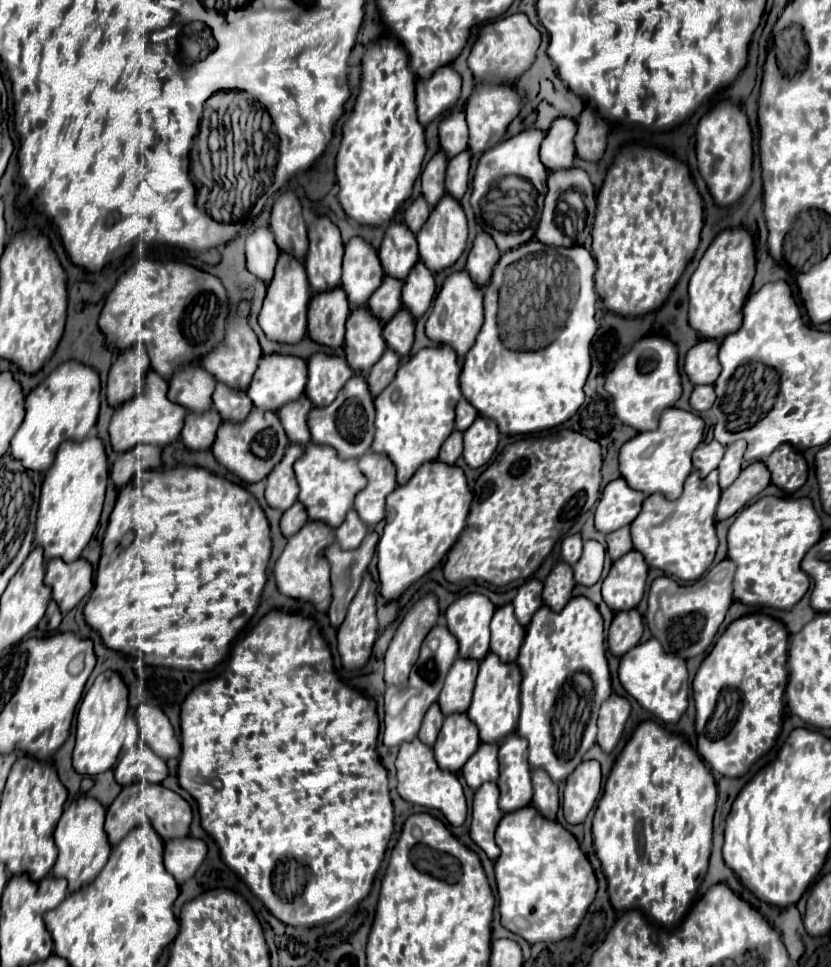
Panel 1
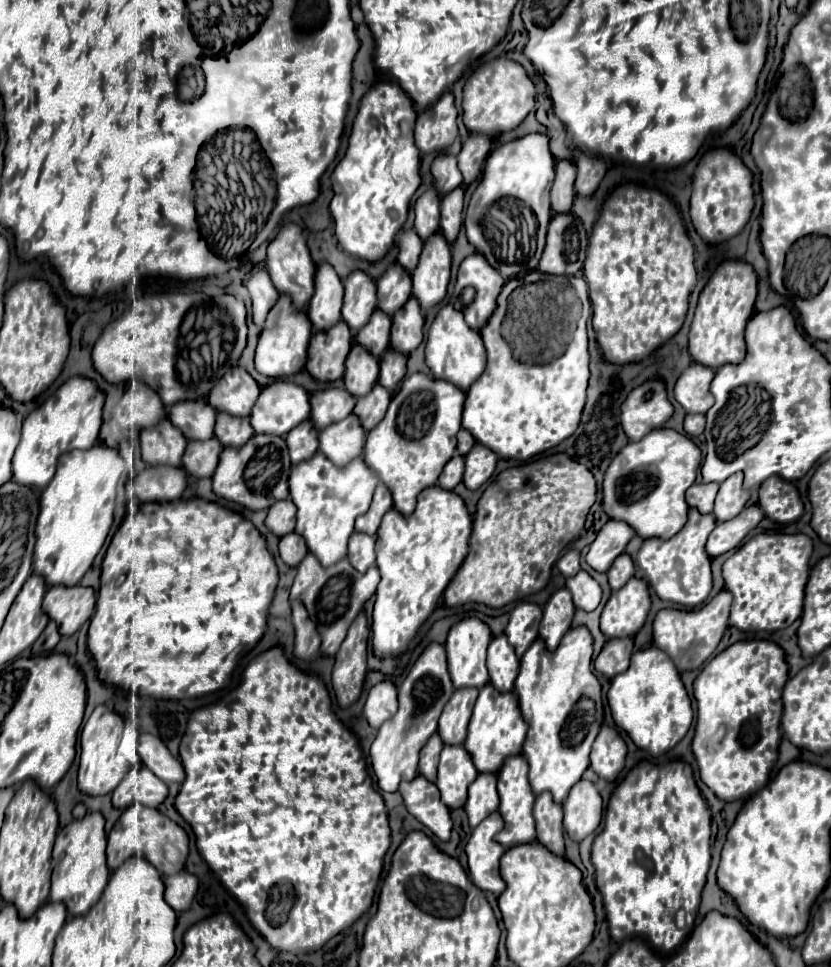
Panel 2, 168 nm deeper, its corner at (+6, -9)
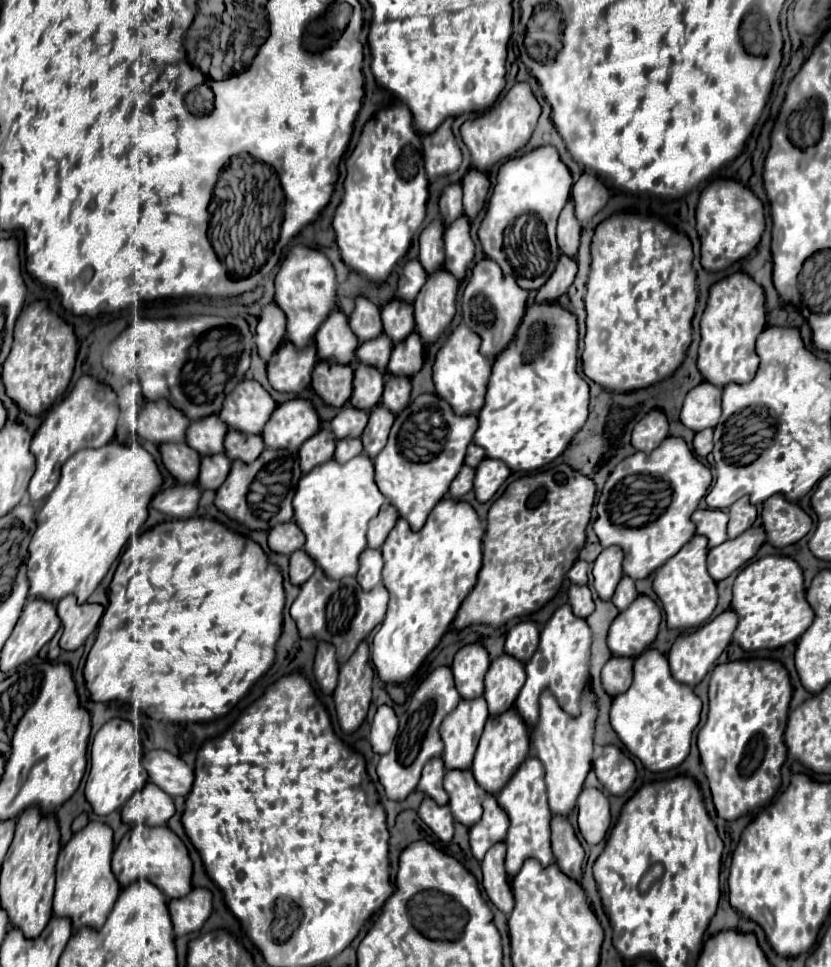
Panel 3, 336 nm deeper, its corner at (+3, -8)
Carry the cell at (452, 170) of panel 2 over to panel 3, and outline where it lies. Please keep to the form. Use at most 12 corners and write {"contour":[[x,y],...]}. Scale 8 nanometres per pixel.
{"contour":[[448,184],[440,196],[444,224],[462,212],[462,184]]}

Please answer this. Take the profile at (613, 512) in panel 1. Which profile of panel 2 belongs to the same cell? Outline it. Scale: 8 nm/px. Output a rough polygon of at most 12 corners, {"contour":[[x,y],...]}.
{"contour":[[607,521],[585,561],[607,573],[633,537],[623,521]]}

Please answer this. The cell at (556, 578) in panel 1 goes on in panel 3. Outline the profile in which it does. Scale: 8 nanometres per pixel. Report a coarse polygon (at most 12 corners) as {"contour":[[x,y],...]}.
{"contour":[[560,606],[526,664],[516,708],[530,726],[538,692],[578,714],[588,670],[586,620]]}

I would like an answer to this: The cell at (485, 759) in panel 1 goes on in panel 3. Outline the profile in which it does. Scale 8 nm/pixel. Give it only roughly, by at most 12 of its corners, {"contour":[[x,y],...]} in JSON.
{"contour":[[494,794],[482,802],[482,818],[470,828],[476,860],[506,838],[508,816]]}

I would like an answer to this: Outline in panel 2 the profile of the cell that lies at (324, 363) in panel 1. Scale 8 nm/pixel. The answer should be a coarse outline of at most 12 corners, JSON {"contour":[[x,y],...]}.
{"contour":[[329,387],[313,393],[311,421],[321,431],[355,409],[355,397]]}

